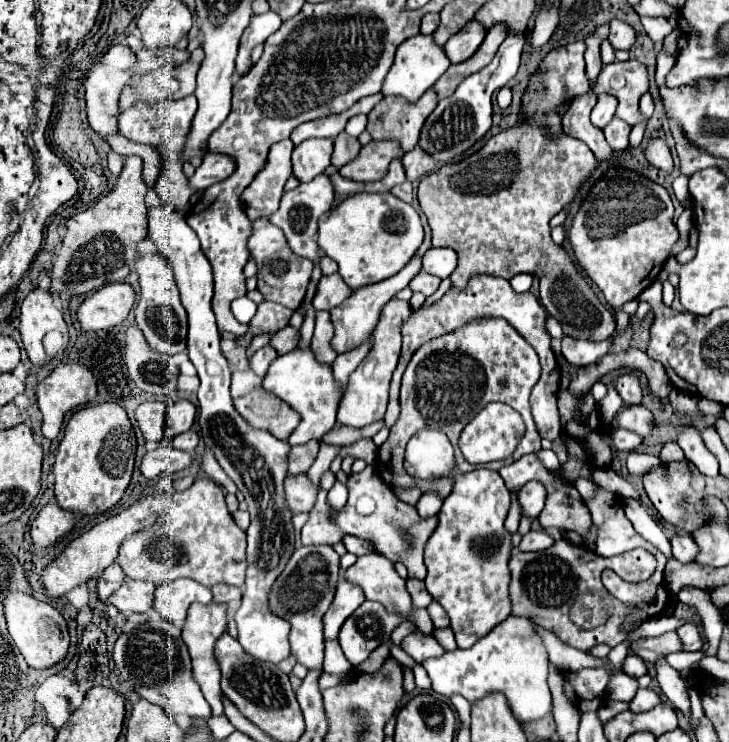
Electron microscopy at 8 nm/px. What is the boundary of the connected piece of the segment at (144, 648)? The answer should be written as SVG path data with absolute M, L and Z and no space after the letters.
M162 619L158 627L150 627L150 623L142 623L134 631L122 633L114 645L112 657L124 681L142 699L162 705L168 717L210 715L210 705L206 703L198 683L192 679L192 665L184 641L180 641L180 629L174 627L170 621Z

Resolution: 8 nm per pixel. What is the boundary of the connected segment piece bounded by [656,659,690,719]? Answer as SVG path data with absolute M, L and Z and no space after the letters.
M660 659L656 663L656 679L660 683L660 689L662 693L668 697L670 703L674 703L688 719L690 719L690 699L688 699L688 691L686 691L686 685L680 677L680 673L676 669L672 669L670 665L666 665L664 659Z

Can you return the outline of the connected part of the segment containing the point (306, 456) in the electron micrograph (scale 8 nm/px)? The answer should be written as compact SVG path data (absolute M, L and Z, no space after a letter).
M310 441L306 445L292 447L288 453L288 475L298 475L310 469L310 465L316 461L318 455L318 441Z

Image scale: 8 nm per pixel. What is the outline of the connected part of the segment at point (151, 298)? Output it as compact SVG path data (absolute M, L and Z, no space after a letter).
M146 255L136 261L138 277L140 277L140 301L134 311L136 323L140 331L144 333L146 341L150 343L150 349L164 353L164 355L176 355L186 349L186 311L180 303L180 293L178 285L174 279L174 273L170 271L170 263L162 259L162 255Z

